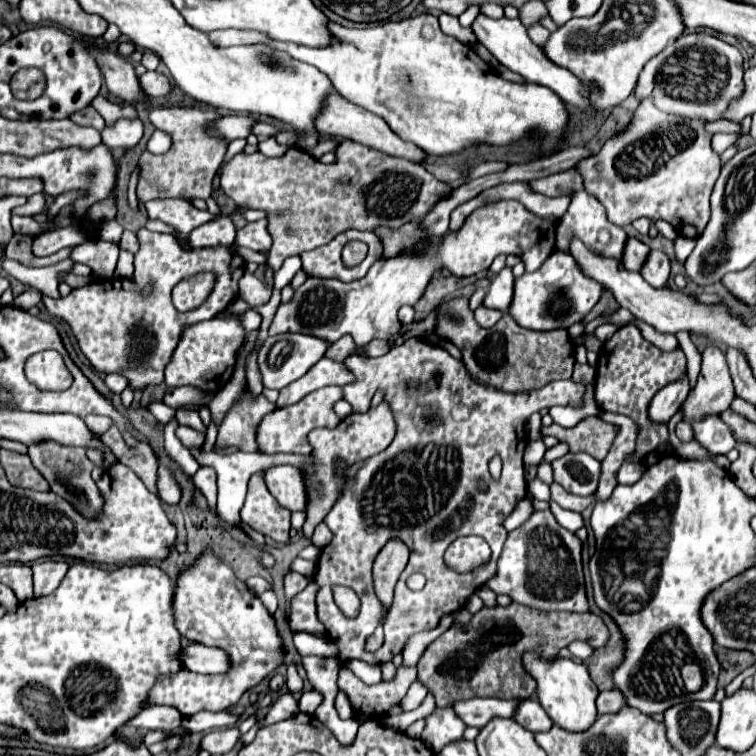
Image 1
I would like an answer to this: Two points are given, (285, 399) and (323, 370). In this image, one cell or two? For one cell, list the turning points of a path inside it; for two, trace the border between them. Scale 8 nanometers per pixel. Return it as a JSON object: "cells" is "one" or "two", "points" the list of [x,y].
{"cells":"one","points":[[306,388]]}

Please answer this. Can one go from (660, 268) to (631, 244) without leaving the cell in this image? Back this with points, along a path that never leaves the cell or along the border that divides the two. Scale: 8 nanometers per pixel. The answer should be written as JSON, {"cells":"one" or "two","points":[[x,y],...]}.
{"cells":"two","points":[[640,272],[640,269],[644,266],[644,261],[646,260],[646,257],[648,256],[648,253],[651,251],[651,249]]}

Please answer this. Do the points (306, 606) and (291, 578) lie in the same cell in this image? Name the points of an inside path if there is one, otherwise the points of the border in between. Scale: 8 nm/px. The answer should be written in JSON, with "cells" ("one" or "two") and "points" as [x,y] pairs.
{"cells":"two","points":[[288,621],[291,617],[291,602],[293,602],[293,598],[298,593],[301,593],[309,582]]}

